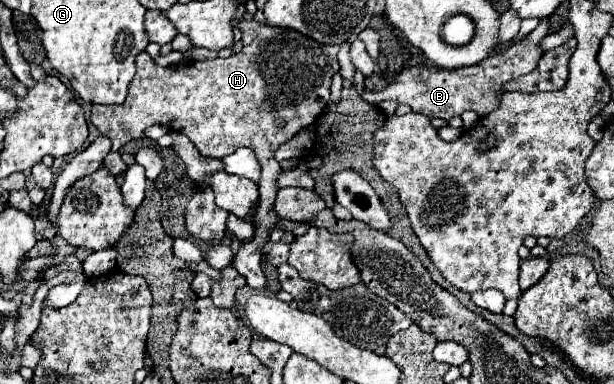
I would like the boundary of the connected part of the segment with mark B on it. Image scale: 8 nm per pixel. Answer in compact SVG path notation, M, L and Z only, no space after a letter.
M543 17L539 21L539 25L519 43L503 47L501 51L495 51L493 55L489 55L489 59L483 59L481 63L473 65L473 67L461 67L457 71L433 71L433 67L429 65L421 65L421 67L409 67L403 69L393 83L389 83L383 91L365 91L363 99L365 101L395 101L395 103L407 103L415 113L421 113L429 119L433 117L441 117L445 121L449 121L451 117L459 117L463 111L471 109L475 111L479 117L489 115L493 109L497 109L499 105L499 89L503 83L525 75L529 71L533 71L537 67L539 57L543 55L537 47L537 43L549 33L549 21L547 17Z

